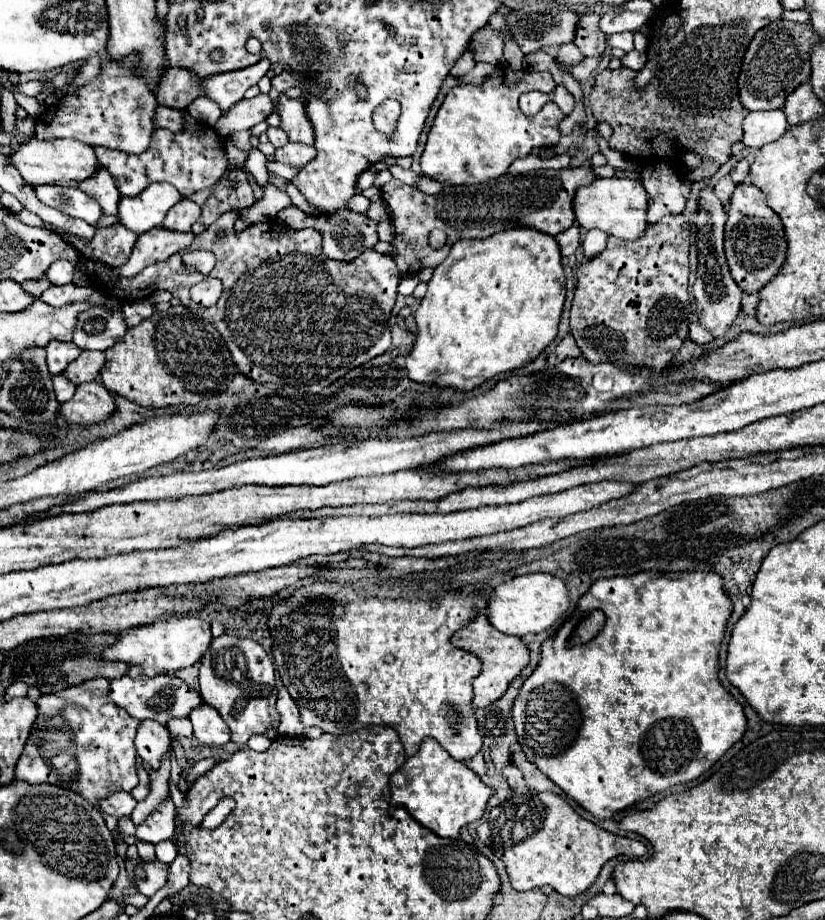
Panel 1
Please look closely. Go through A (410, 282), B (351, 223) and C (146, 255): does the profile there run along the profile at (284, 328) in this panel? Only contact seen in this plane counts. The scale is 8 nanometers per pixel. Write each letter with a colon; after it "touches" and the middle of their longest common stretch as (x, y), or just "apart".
A: touches (397, 286)
B: touches (322, 242)
C: touches (191, 243)

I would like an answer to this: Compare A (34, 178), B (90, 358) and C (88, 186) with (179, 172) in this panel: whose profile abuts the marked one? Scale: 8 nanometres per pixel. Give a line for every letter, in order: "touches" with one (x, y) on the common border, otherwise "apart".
A: touches (95, 155)
B: apart
C: touches (111, 177)

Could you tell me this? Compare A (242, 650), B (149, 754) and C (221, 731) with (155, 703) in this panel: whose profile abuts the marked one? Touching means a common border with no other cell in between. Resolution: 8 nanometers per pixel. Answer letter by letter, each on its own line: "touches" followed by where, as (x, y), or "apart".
A: touches (200, 695)
B: touches (154, 720)
C: touches (193, 709)

